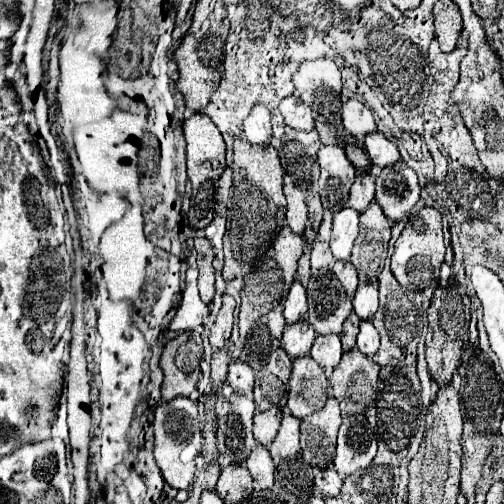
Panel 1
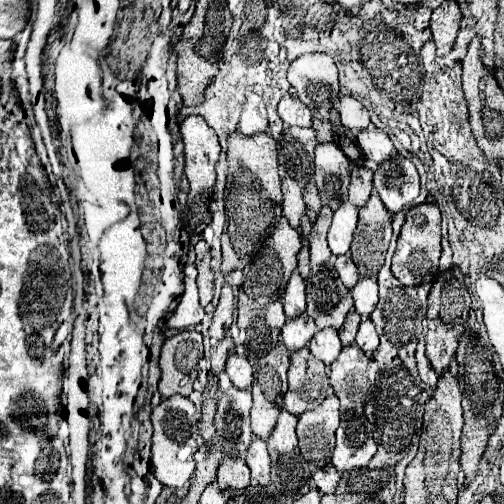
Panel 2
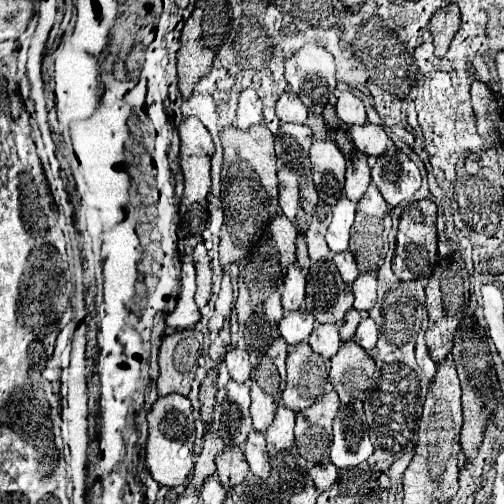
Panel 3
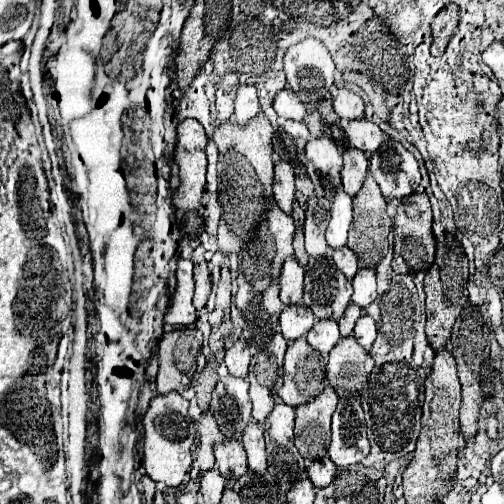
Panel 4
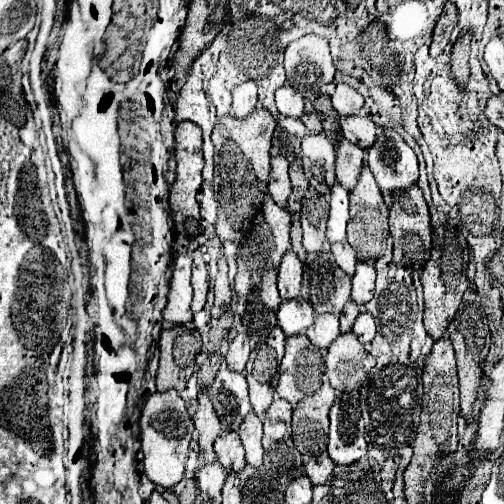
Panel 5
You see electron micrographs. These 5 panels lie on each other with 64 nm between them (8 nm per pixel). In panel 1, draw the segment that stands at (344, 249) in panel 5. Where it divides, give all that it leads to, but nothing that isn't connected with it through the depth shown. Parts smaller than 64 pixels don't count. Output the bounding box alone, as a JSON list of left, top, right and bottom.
[332,262,358,296]

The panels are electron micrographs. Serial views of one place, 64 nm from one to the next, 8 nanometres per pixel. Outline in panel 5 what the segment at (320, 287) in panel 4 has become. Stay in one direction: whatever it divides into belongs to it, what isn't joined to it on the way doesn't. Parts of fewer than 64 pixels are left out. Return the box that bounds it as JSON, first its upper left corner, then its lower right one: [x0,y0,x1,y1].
[302,262,350,314]

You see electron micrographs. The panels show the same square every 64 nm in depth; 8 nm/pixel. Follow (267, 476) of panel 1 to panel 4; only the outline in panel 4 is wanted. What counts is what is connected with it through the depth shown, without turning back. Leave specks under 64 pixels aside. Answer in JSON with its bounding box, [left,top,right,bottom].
[242,424,268,474]

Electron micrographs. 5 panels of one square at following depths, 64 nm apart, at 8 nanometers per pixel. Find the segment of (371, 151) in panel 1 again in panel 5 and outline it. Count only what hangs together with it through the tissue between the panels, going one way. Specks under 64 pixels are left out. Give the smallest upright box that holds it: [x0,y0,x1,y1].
[340,116,378,150]

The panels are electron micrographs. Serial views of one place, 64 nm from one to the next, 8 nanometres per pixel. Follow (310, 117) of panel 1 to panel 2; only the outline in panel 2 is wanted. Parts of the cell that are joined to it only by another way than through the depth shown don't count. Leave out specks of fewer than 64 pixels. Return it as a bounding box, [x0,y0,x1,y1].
[278,94,312,126]

